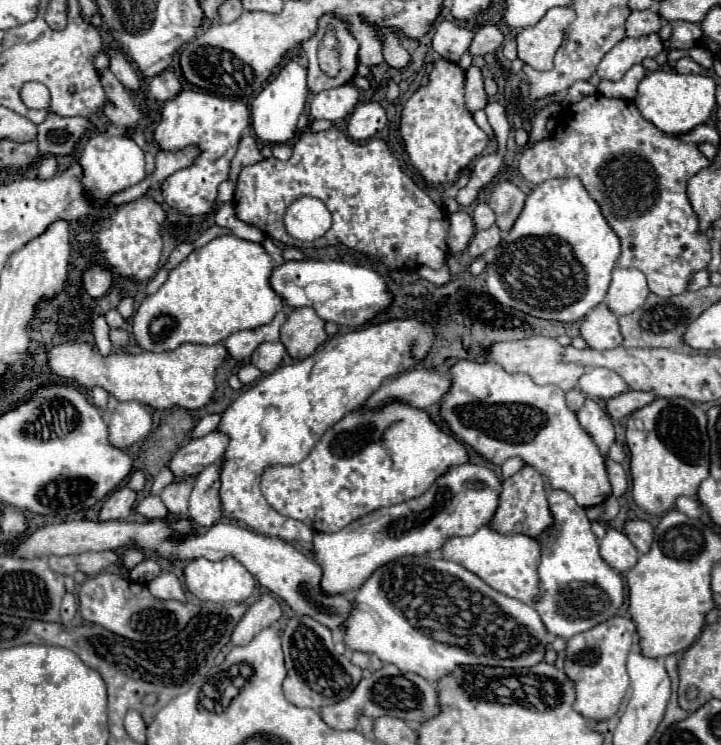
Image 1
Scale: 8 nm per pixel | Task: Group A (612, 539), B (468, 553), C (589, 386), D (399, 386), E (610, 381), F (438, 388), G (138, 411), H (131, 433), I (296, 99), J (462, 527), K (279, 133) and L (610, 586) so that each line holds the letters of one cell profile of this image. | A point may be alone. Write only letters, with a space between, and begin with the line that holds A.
A
B
C E
D F
G H
I K
J
L

